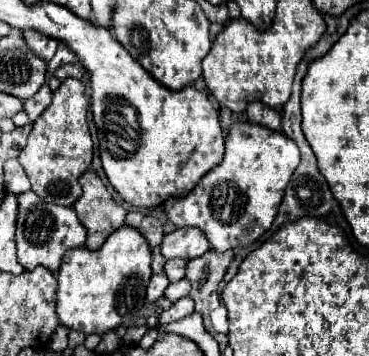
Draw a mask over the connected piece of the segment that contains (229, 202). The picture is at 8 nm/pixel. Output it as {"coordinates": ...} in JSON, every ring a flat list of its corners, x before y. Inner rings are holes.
{"coordinates":[[249,121,233,123,225,139,225,157,189,193,163,203,177,227,199,227,215,251,247,247,273,223,285,187,299,165,297,143]]}

